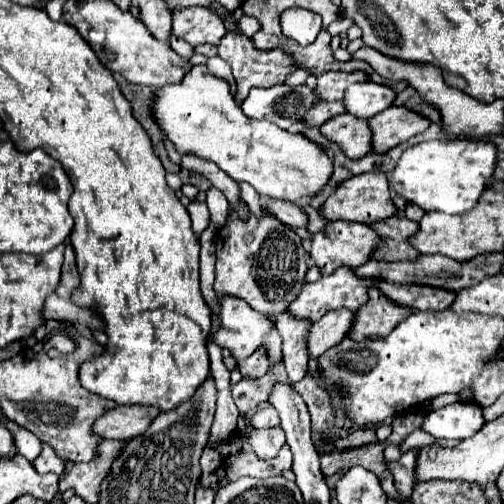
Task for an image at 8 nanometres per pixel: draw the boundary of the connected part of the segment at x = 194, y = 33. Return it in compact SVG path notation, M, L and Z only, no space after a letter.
M187 7L173 11L173 35L185 39L191 47L209 43L219 45L227 35L221 19L205 7Z

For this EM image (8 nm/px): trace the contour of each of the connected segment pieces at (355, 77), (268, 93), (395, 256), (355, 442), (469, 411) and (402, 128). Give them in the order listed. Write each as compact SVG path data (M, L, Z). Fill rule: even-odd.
M329 71L317 77L317 97L323 101L339 101L343 99L343 93L349 85L355 81L365 81L365 75L361 71L345 73L345 71Z
M277 85L269 89L251 89L241 109L251 119L267 119L281 129L289 129L315 101L313 89L305 85Z
M395 213L385 221L377 221L371 225L379 235L383 235L383 243L373 249L373 259L379 261L413 261L419 253L407 243L407 239L417 233L417 223L409 221L405 215Z
M363 427L353 431L349 437L343 439L335 439L335 441L327 441L331 443L335 449L343 451L343 449L353 449L353 447L361 447L361 445L369 445L369 443L377 443L377 435L375 435L375 428Z
M453 403L425 415L421 431L435 439L467 439L473 437L485 425L479 405L475 403Z
M389 107L367 123L371 129L371 151L385 153L409 137L423 133L431 121L407 107Z

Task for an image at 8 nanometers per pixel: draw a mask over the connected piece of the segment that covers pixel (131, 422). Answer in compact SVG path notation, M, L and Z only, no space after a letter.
M113 407L93 423L93 435L127 441L141 435L157 415L155 407Z

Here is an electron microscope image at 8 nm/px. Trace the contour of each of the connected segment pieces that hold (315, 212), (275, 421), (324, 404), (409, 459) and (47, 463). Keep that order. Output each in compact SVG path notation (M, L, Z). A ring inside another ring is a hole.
M310 205L305 206L304 211L308 215L309 223L306 227L306 229L310 233L317 233L321 231L321 229L325 228L325 225L327 225L328 221L323 219L319 213L319 209L315 209Z
M265 407L265 409L259 409L257 413L251 415L251 427L255 429L261 429L261 427L277 427L279 425L279 415L273 407Z
M305 375L303 381L293 385L295 391L303 397L303 401L309 407L311 413L311 423L313 429L323 433L335 427L335 417L333 417L333 409L331 409L331 395L319 385L315 375Z
M407 451L403 453L397 461L387 461L387 469L395 477L395 487L403 497L411 497L413 485L415 485L415 463L417 463L417 451Z
M43 445L43 455L39 455L33 461L33 467L41 475L45 475L45 473L57 473L57 475L61 475L65 471L65 461L63 459L57 459L55 451L49 449L47 445Z

